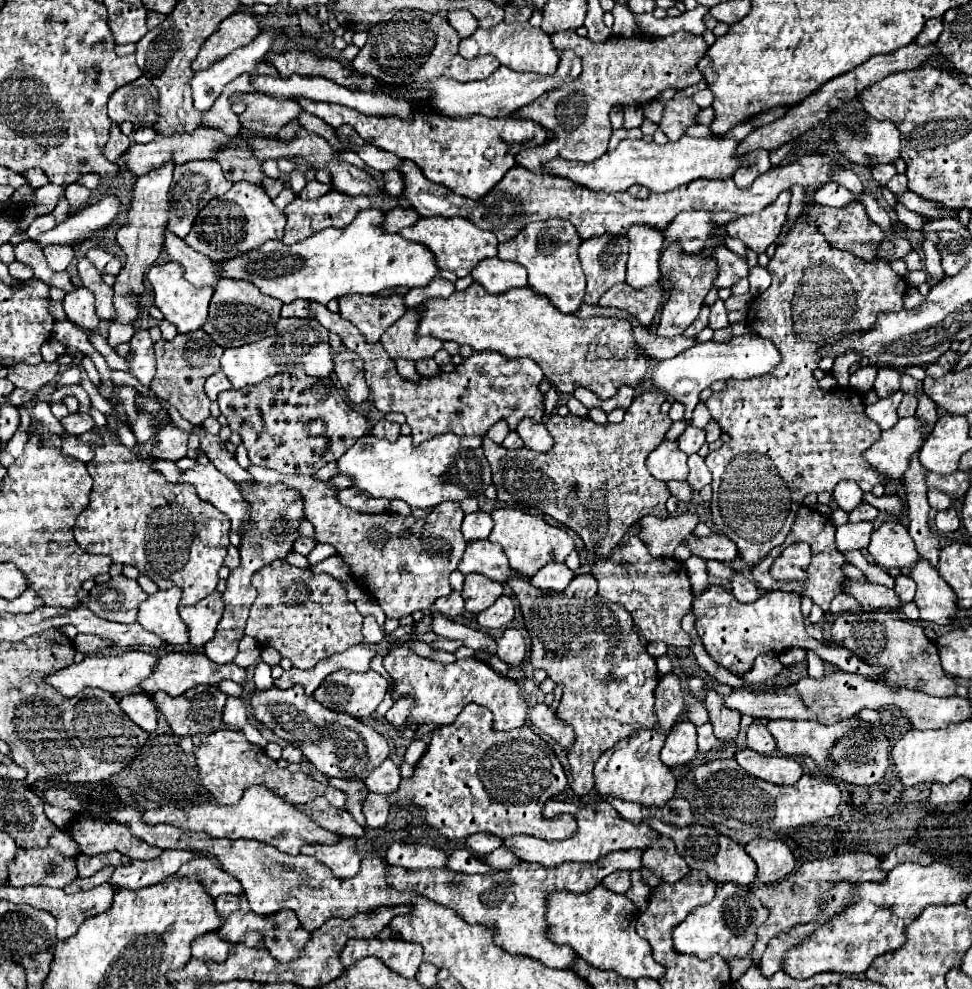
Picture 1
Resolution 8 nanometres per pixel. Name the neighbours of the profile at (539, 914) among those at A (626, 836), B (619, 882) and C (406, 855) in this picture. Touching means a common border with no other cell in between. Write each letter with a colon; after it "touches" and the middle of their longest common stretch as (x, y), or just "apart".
A: touches (621, 849)
B: touches (614, 871)
C: touches (416, 870)

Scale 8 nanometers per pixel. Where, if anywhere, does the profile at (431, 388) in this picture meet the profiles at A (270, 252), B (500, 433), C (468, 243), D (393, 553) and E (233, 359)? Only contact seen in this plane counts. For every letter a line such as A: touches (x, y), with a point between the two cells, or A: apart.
A: touches (317, 301)
B: touches (496, 422)
C: apart
D: apart
E: touches (321, 324)

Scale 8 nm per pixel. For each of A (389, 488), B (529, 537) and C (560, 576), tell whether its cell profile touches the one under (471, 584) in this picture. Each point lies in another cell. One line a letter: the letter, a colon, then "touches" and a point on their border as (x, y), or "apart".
A: apart
B: apart
C: apart

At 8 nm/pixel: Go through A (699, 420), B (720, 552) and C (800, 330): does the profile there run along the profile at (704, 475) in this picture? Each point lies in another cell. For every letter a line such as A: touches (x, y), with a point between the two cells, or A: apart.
A: apart
B: apart
C: touches (708, 470)

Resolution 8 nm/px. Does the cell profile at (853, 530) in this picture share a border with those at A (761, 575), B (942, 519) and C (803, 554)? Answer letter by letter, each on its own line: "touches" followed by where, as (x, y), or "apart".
A: touches (835, 543)
B: apart
C: apart

